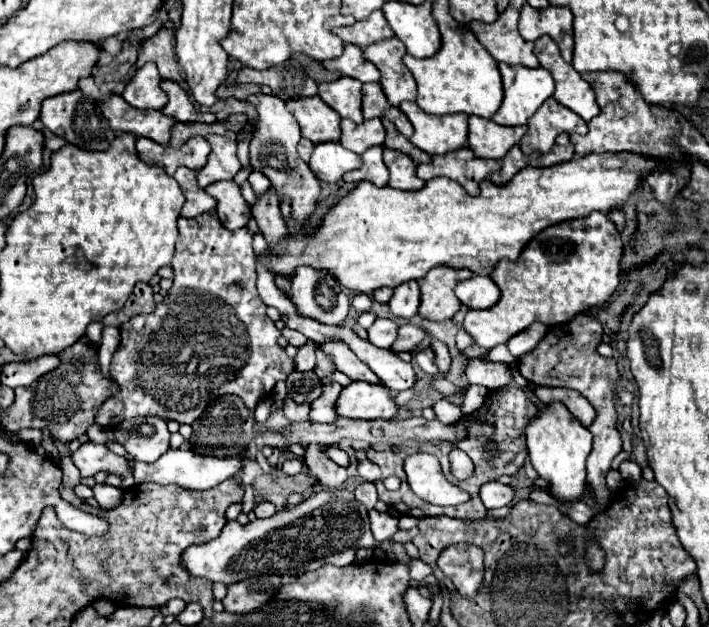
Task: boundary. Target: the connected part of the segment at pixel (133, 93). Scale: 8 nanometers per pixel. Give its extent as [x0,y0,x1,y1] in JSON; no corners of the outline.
[122,62,166,110]

